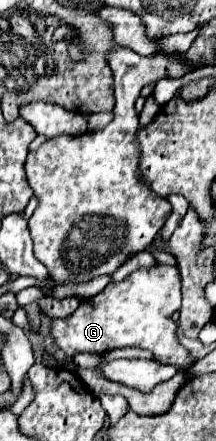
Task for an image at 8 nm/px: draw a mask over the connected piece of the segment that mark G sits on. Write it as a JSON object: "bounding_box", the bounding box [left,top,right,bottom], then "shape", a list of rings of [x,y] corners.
{"bounding_box":[49,265,193,371],"shape":[[[155,265],[155,269],[143,269],[127,275],[123,281],[111,281],[93,299],[83,299],[81,305],[63,319],[51,319],[49,331],[57,347],[67,355],[95,353],[103,355],[119,347],[139,347],[153,351],[155,359],[163,365],[173,365],[185,371],[193,365],[191,353],[177,339],[177,323],[171,315],[181,307],[181,275],[179,267]]]}

